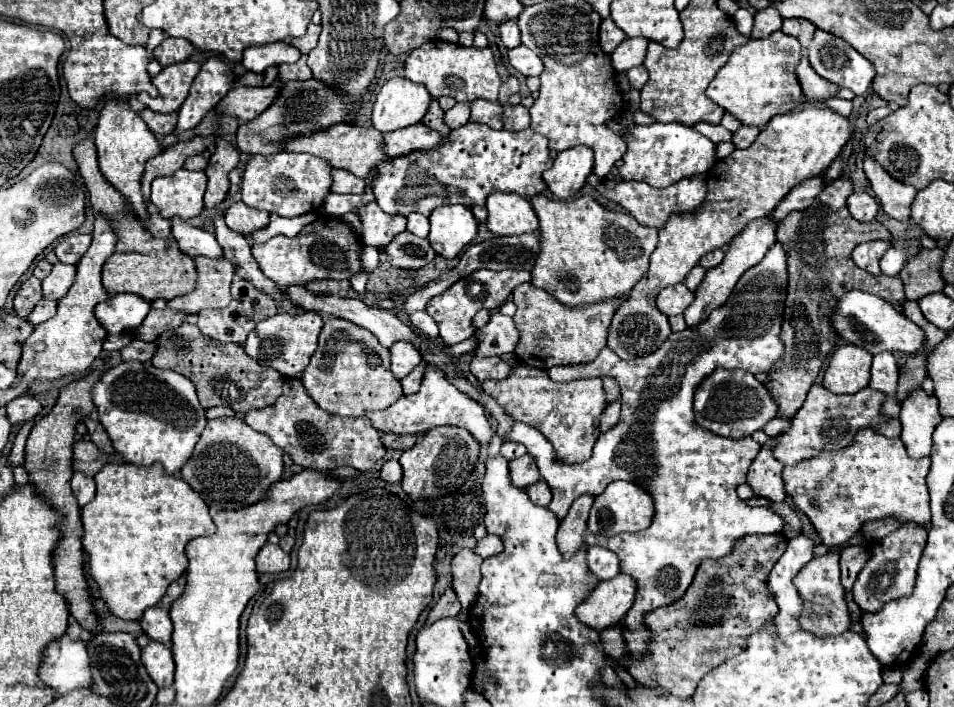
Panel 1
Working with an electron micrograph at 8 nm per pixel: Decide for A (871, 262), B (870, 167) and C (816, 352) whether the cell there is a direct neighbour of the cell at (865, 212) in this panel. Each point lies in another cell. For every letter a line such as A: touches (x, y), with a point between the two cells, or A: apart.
A: apart
B: touches (875, 198)
C: touches (851, 214)

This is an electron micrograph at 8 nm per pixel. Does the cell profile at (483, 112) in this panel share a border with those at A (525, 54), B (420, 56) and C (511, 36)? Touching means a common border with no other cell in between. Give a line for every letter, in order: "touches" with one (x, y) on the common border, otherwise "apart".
A: apart
B: touches (484, 98)
C: apart

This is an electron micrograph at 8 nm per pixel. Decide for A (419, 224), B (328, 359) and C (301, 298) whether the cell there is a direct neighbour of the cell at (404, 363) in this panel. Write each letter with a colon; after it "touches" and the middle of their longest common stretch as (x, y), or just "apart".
A: apart
B: touches (390, 365)
C: touches (406, 341)

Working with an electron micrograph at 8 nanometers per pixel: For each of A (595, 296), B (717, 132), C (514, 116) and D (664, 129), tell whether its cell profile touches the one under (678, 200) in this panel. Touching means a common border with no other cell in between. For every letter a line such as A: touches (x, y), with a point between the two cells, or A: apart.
A: touches (639, 222)
B: apart
C: apart
D: touches (664, 186)

